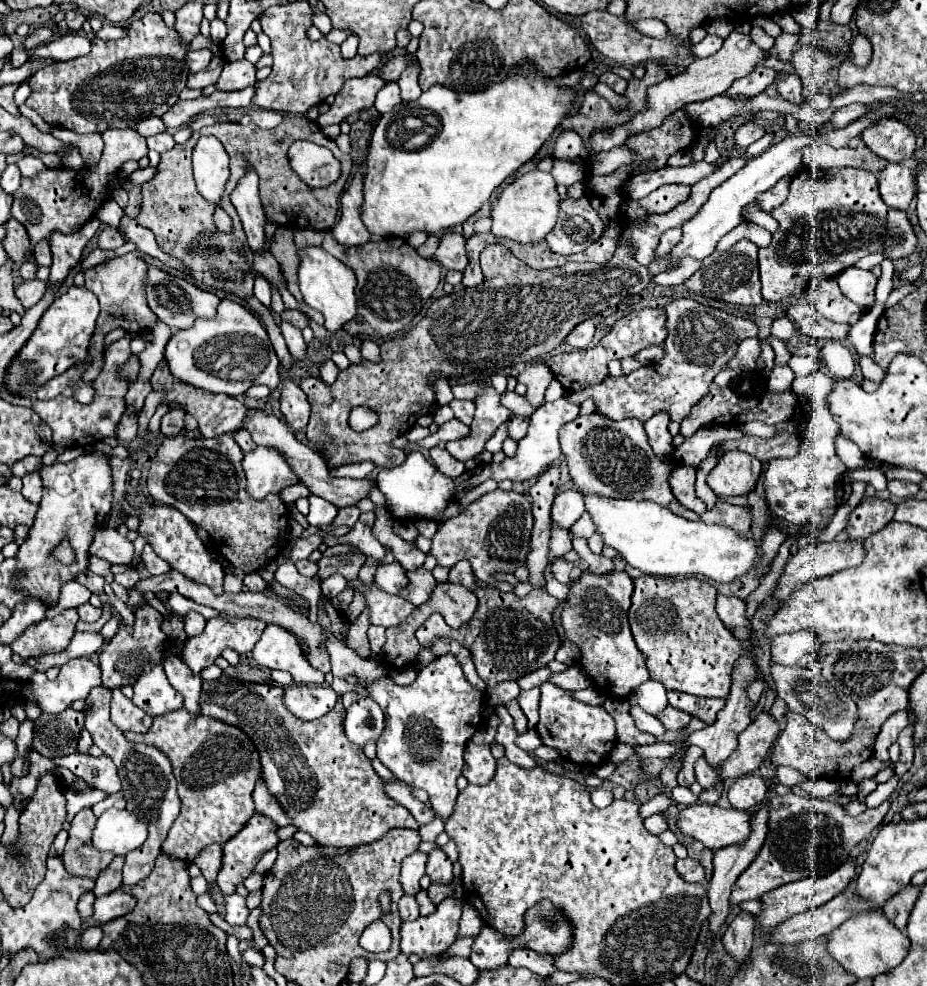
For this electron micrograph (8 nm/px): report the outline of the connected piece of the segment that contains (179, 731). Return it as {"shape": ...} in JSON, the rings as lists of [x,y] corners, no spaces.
{"shape":[[[179,708],[155,716],[153,726],[145,734],[125,732],[125,736],[133,742],[159,748],[173,764],[181,812],[161,846],[161,854],[193,862],[203,848],[231,840],[253,816],[251,794],[261,780],[261,762],[253,740],[241,728],[203,714],[193,716],[185,708]]]}

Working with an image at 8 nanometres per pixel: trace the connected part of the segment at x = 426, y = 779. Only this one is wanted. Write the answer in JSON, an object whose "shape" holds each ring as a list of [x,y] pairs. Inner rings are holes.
{"shape":[[[443,654],[425,668],[419,670],[417,680],[409,686],[397,686],[389,678],[377,680],[377,684],[367,686],[371,698],[381,706],[385,714],[385,730],[383,736],[377,740],[377,758],[403,782],[423,788],[429,794],[429,802],[441,820],[447,820],[455,812],[457,802],[457,778],[463,770],[463,754],[467,742],[477,732],[477,726],[483,726],[483,706],[485,706],[485,692],[475,688],[463,674],[459,660],[453,654]]]}

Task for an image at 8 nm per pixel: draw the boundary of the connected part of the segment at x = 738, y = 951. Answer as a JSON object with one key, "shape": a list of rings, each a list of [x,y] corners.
{"shape":[[[741,910],[741,914],[729,924],[727,932],[723,934],[723,944],[725,950],[741,964],[747,960],[753,940],[755,940],[755,928],[757,928],[757,920],[751,912]]]}

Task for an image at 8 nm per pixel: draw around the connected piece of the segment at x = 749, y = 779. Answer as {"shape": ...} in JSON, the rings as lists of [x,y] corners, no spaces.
{"shape":[[[757,774],[741,776],[729,788],[729,802],[737,810],[755,808],[755,806],[763,804],[765,796],[767,796],[767,782]]]}

